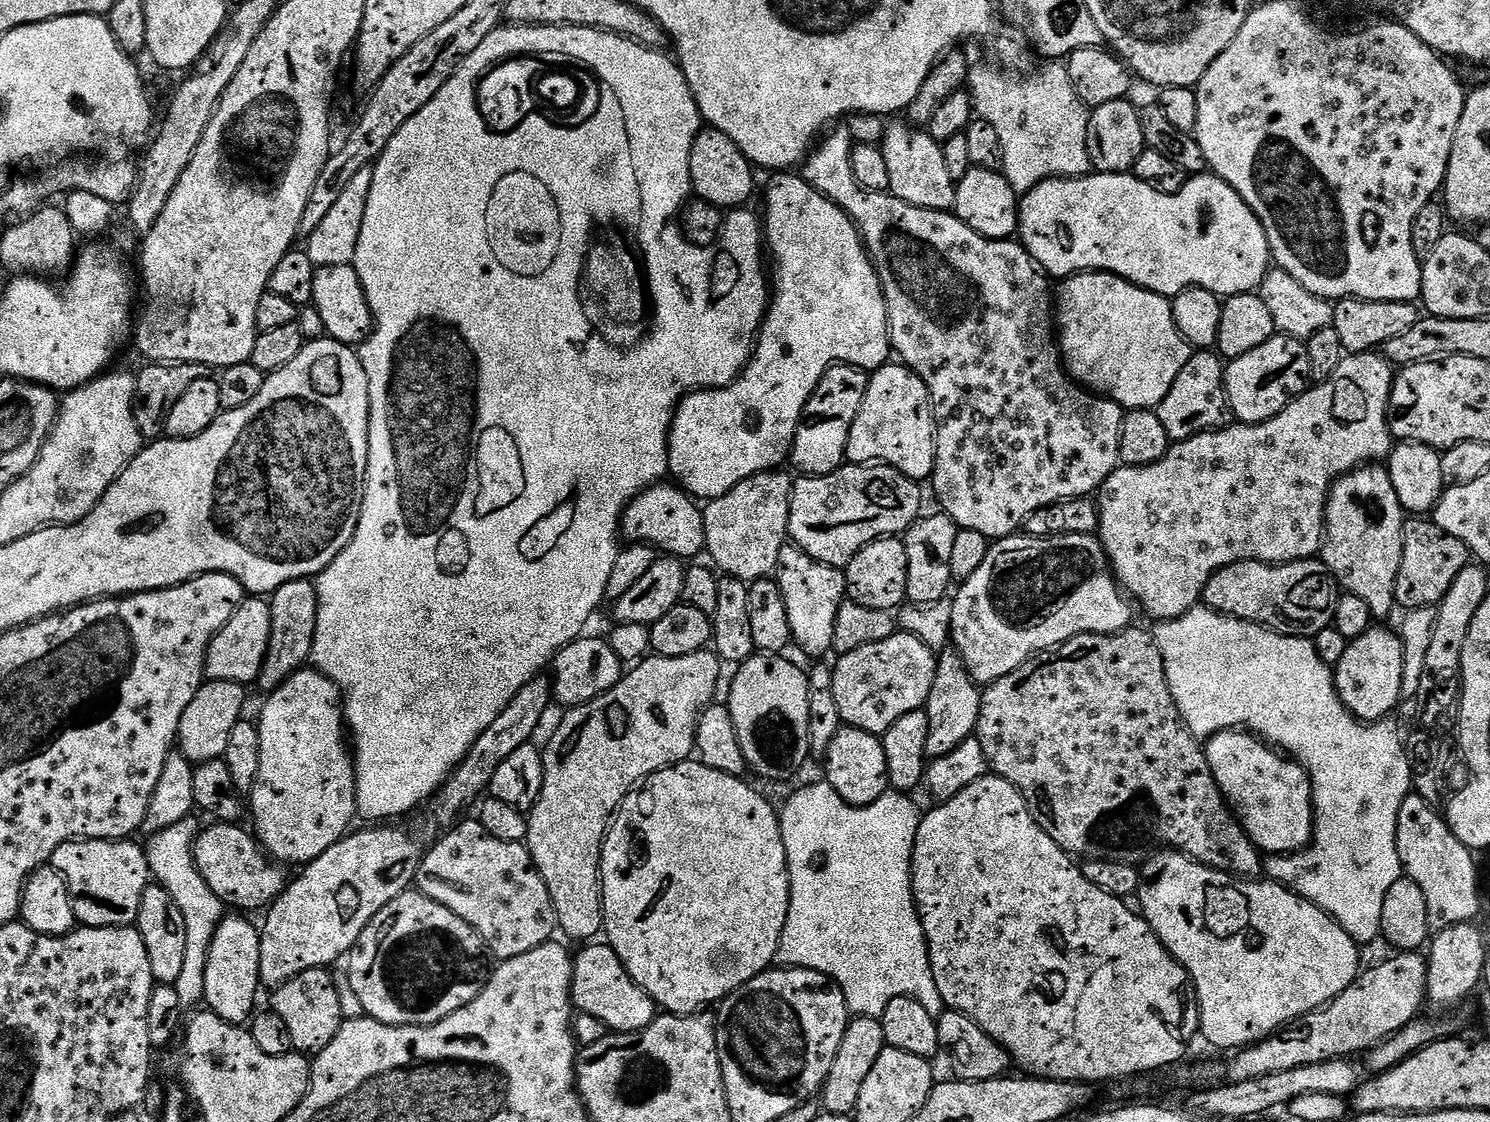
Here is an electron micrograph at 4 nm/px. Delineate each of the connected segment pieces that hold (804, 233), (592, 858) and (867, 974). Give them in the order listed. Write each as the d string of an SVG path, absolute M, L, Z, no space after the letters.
M776 174L768 184L768 193L764 196L764 212L762 211L762 232L766 237L766 248L771 253L770 260L776 263L776 280L774 276L774 291L770 296L768 314L764 317L764 323L760 326L760 334L756 338L756 346L740 377L732 384L724 388L705 388L693 390L680 401L676 407L676 416L672 420L672 428L668 431L668 470L671 479L679 487L683 488L689 496L700 502L717 500L726 495L734 486L738 486L746 478L757 476L760 472L771 472L779 469L780 464L789 459L792 451L792 443L796 437L796 431L800 425L800 415L822 374L833 364L853 364L856 368L862 368L871 374L878 368L884 367L890 360L890 337L888 334L888 307L884 291L880 285L880 279L876 268L868 256L868 249L864 246L864 240L860 231L856 229L855 222L843 212L834 202L830 202L818 190L814 190L804 181L800 174Z
M705 650L686 654L682 658L670 658L669 656L649 655L639 661L635 666L629 667L621 675L610 691L594 698L588 704L580 704L577 708L567 709L563 714L564 721L556 728L556 733L548 740L548 749L543 749L544 758L544 781L542 782L542 794L532 811L527 813L528 818L528 839L526 847L532 855L534 866L546 882L546 890L550 890L552 905L556 911L556 922L561 933L565 932L572 940L584 940L580 942L592 942L604 931L604 895L600 893L600 850L604 846L604 837L608 835L608 829L619 809L620 803L628 797L647 776L653 776L658 770L670 767L671 764L680 764L693 755L696 747L696 727L700 721L701 714L709 704L717 699L716 687L720 684L720 668L722 661L715 651Z
M820 782L820 784L808 784L805 788L800 788L788 801L784 804L784 809L779 809L778 815L780 817L780 833L782 834L782 842L786 846L786 858L788 859L788 881L790 882L790 898L788 899L788 913L786 914L786 926L782 930L782 938L778 946L778 954L775 958L775 963L782 968L809 968L810 970L818 970L822 974L826 974L837 986L844 991L844 997L848 1003L849 1013L856 1016L874 1016L880 1017L886 1010L886 1006L890 1006L890 1002L894 1002L894 998L902 998L909 996L918 1002L922 1002L922 1006L926 1006L926 1010L930 1010L930 1014L934 1017L939 1017L940 1013L945 1011L946 1005L942 994L938 994L938 986L934 982L934 974L930 966L930 954L928 953L928 940L924 936L924 927L920 921L920 913L916 911L916 899L912 893L912 851L916 845L916 835L918 834L918 826L922 819L922 808L912 801L911 795L905 794L899 790L889 790L882 794L882 798L878 798L873 804L867 804L864 808L855 808L853 804L848 804L844 801L836 791L831 788L827 782Z

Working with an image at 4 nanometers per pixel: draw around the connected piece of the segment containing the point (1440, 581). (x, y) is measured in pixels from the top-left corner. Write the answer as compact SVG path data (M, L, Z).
M1408 518L1404 522L1404 545L1402 546L1402 566L1398 566L1396 579L1396 603L1401 609L1436 608L1445 594L1454 586L1454 578L1462 574L1464 567L1470 563L1470 553L1466 545L1454 534L1446 534L1430 518Z

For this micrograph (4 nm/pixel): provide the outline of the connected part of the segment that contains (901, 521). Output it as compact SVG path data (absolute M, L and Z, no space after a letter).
M845 463L844 467L831 472L825 476L800 476L792 486L792 501L790 502L790 522L788 523L788 535L791 543L795 547L802 549L807 556L814 558L823 564L829 564L835 568L844 570L854 558L854 554L858 554L858 550L862 550L870 542L881 540L883 536L899 537L907 532L908 527L916 520L919 520L922 515L920 509L920 488L921 485L917 481L912 480L909 476L903 476L897 468L889 468L887 466L865 466L862 464Z

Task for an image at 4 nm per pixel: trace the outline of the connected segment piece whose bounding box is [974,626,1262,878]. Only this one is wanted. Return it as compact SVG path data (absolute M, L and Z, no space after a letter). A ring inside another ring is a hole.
M1129 626L1122 632L1115 632L1114 634L1082 634L1070 638L1059 648L1050 648L1047 652L1037 652L1023 664L1018 666L1018 670L1014 670L1010 674L1006 674L1006 678L996 680L994 683L987 685L983 689L980 697L980 717L976 723L976 730L974 733L975 739L982 742L982 751L986 754L986 762L989 769L995 775L1000 776L1004 780L1010 781L1017 790L1024 796L1024 801L1028 803L1028 813L1036 819L1036 824L1042 826L1042 830L1046 830L1046 834L1050 834L1050 838L1054 838L1054 842L1058 842L1058 846L1067 852L1073 858L1087 858L1088 860L1113 860L1114 862L1122 862L1123 864L1135 864L1137 866L1143 865L1144 861L1149 859L1157 850L1171 850L1173 852L1182 852L1185 856L1190 857L1192 860L1198 861L1199 864L1205 864L1211 868L1216 868L1220 872L1231 872L1237 878L1256 878L1262 872L1262 853L1259 848L1253 844L1252 839L1246 835L1243 826L1237 822L1236 817L1232 814L1232 809L1228 807L1228 803L1224 801L1224 796L1220 793L1220 788L1214 782L1214 774L1208 765L1206 754L1202 751L1202 744L1197 737L1192 735L1191 730L1184 724L1183 718L1180 717L1178 706L1174 702L1174 694L1170 694L1170 686L1166 678L1166 670L1162 662L1162 654L1156 645L1155 635L1151 631L1143 632L1142 629L1136 628L1137 626Z

